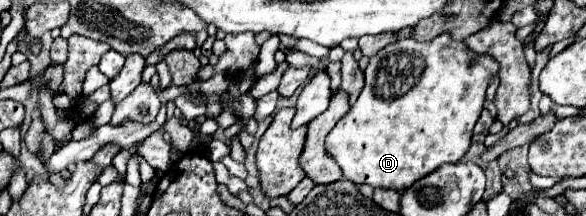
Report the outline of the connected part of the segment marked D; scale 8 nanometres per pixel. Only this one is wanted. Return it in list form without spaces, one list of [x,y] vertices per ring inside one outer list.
[[[439,34],[429,42],[419,42],[415,38],[393,42],[369,60],[365,86],[351,110],[329,132],[325,142],[327,150],[341,166],[345,180],[401,192],[441,164],[455,164],[461,160],[469,150],[473,126],[483,110],[485,90],[495,76],[499,76],[499,62],[495,62],[493,56],[469,52],[467,44],[453,40],[451,34]]]

